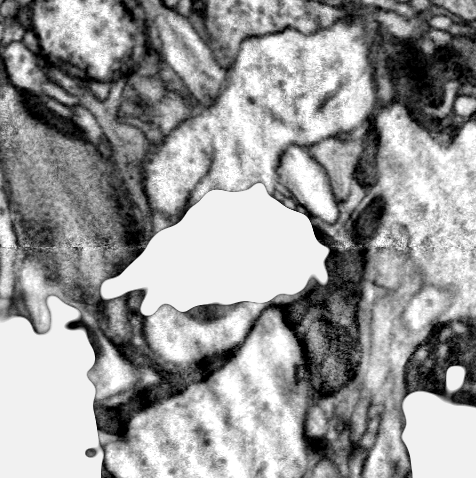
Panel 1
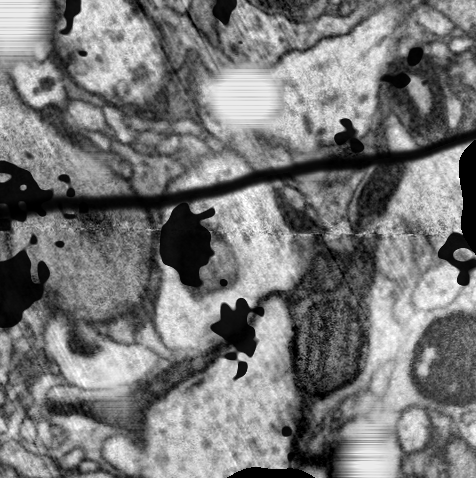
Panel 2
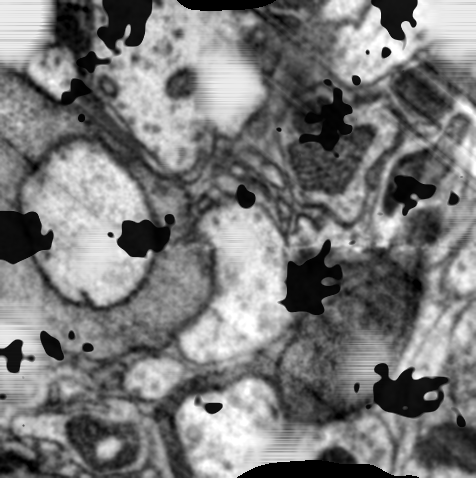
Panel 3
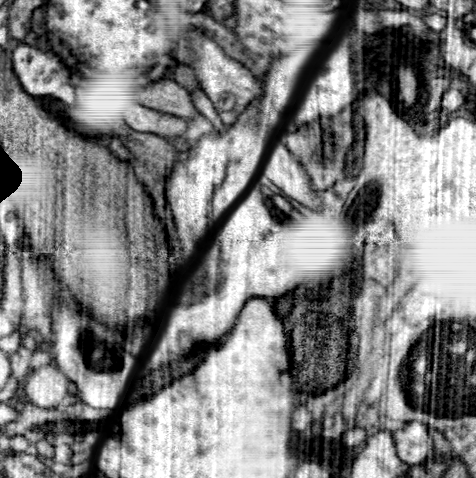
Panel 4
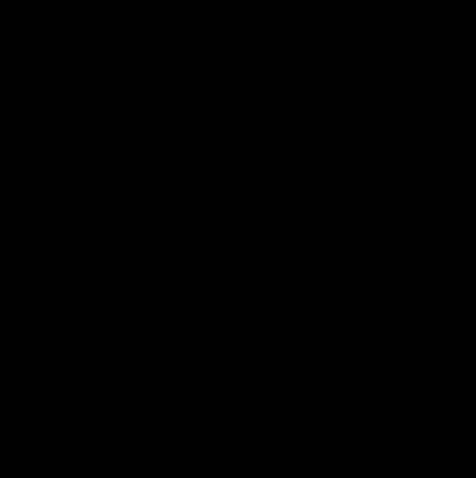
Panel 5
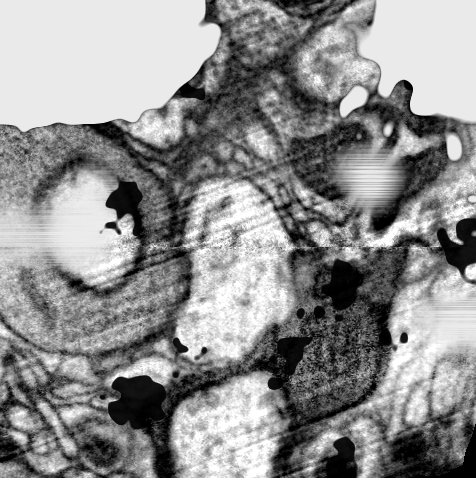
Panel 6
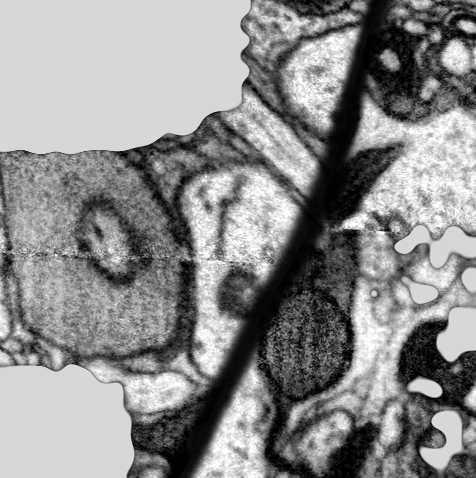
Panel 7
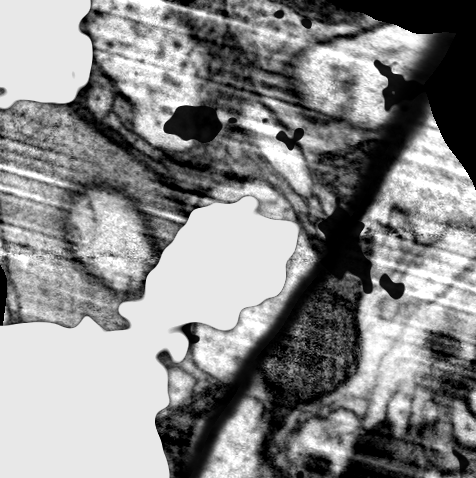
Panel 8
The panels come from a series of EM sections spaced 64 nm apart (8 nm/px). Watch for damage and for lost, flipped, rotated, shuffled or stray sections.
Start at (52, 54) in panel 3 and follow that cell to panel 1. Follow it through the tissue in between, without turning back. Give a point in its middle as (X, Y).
(24, 72)

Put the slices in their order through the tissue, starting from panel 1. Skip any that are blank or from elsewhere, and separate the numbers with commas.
1, 4, 2, 7, 8, 6, 3

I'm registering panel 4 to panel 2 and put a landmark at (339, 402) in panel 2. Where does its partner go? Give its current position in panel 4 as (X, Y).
(331, 408)

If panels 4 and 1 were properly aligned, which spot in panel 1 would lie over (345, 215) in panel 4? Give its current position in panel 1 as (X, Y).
(356, 220)

